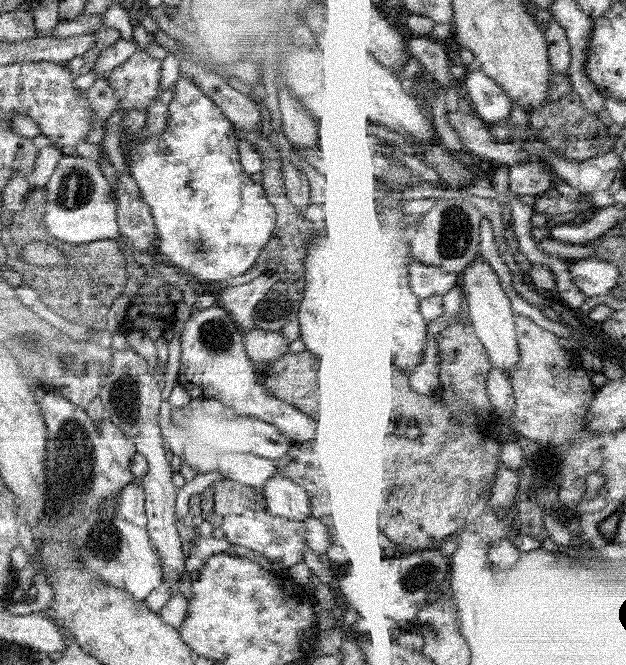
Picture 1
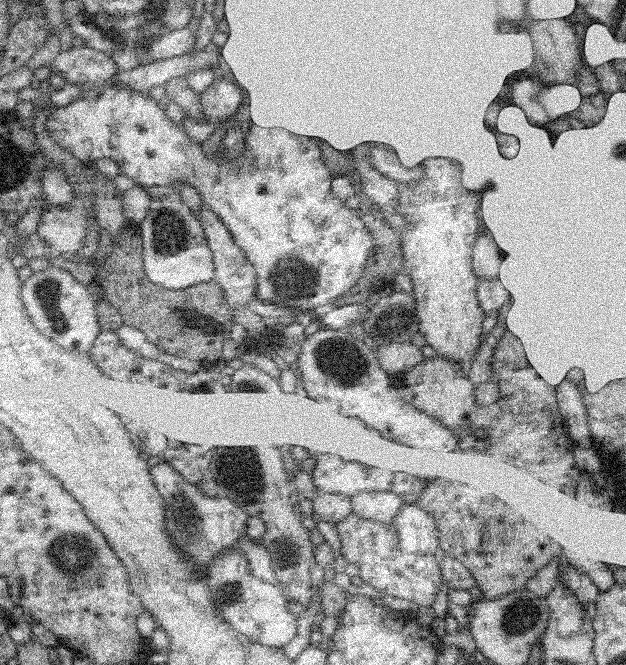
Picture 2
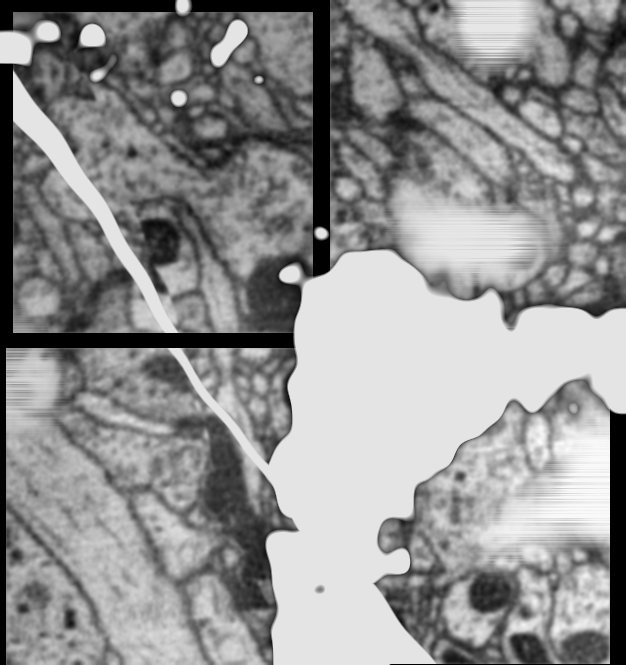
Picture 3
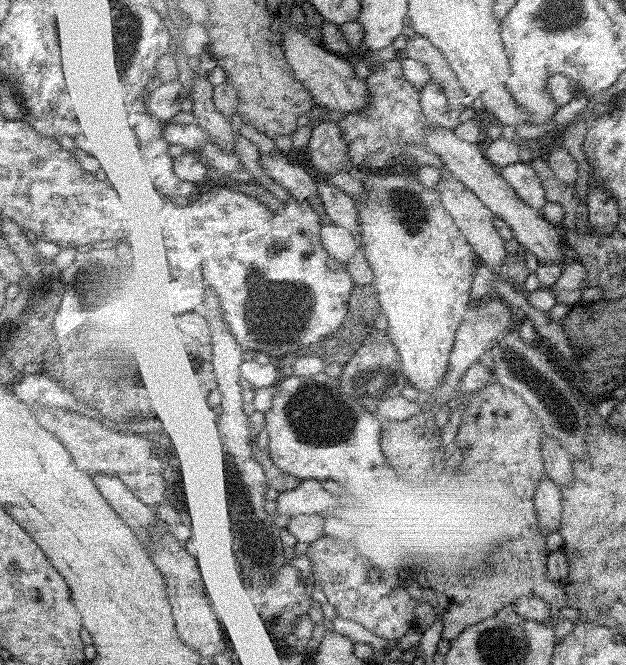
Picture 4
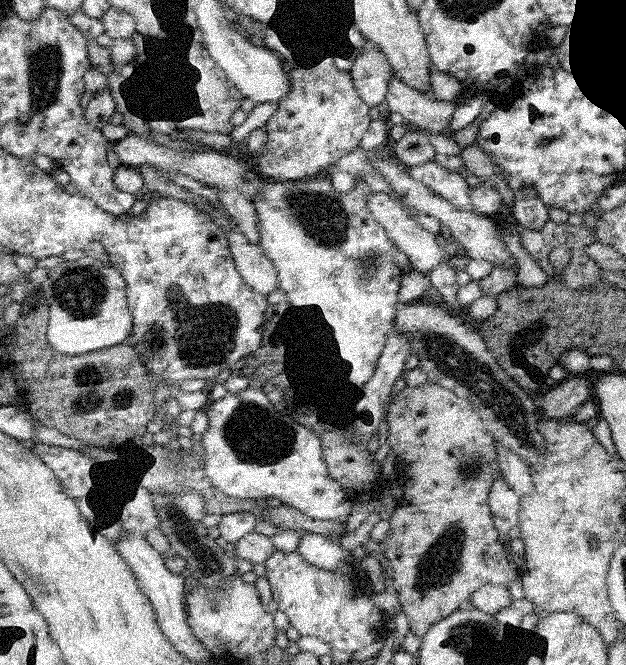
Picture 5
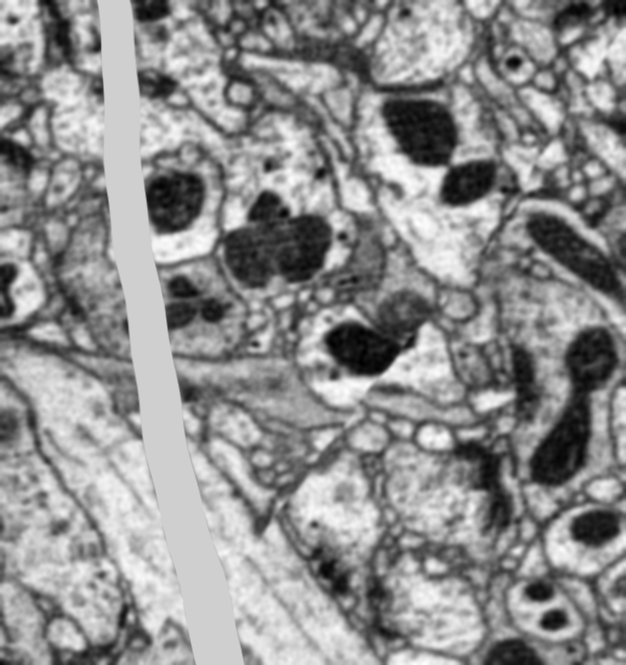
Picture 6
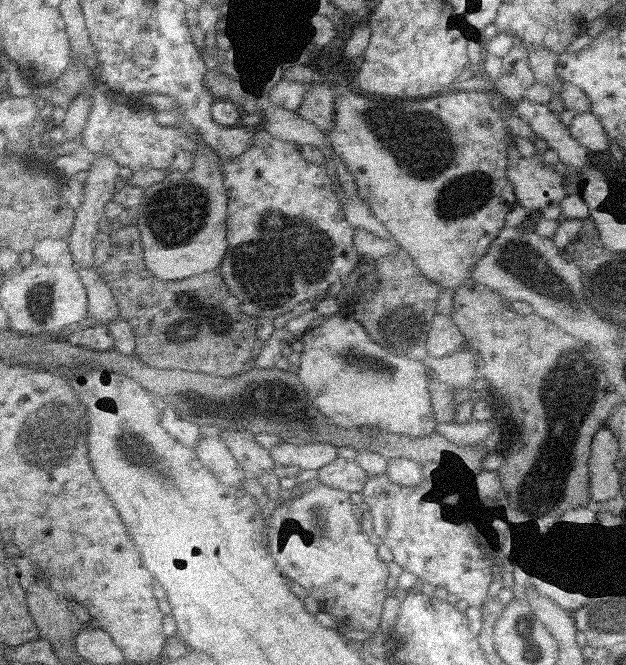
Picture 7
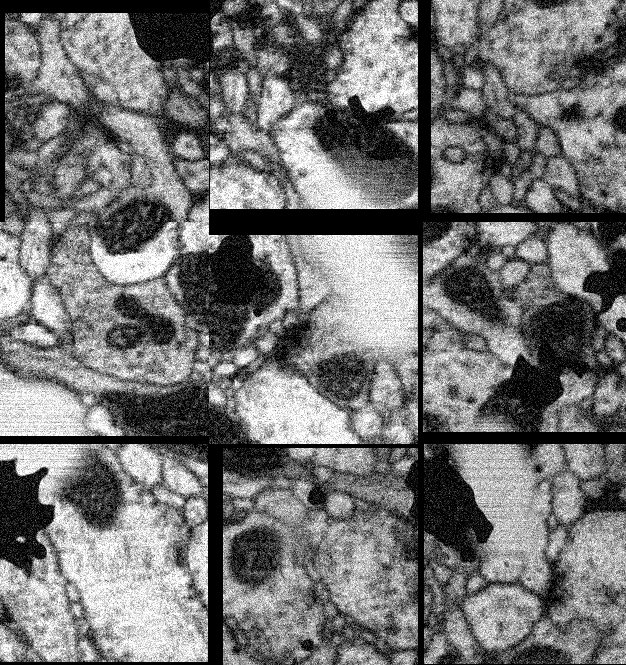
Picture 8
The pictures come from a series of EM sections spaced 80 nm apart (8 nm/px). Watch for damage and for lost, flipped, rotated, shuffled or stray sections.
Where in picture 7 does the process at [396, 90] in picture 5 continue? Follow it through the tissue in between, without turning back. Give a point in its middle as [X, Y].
[543, 62]

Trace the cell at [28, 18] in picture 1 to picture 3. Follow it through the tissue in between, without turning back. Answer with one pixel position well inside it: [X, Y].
[262, 207]

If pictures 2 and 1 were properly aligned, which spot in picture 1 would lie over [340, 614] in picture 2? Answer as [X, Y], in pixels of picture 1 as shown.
[205, 568]

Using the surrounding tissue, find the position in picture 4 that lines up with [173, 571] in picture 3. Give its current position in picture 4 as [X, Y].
[145, 556]

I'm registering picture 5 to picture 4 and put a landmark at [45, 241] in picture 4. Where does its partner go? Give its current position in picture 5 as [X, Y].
[23, 258]

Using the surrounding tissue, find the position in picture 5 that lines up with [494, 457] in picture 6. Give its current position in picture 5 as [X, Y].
[375, 564]

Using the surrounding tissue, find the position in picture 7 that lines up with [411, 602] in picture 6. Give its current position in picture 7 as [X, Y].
[417, 636]

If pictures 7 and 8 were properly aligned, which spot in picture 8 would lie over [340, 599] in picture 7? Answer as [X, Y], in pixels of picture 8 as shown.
[271, 630]

